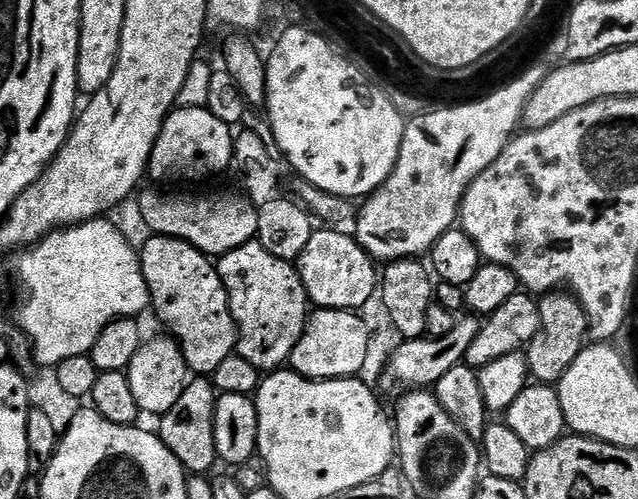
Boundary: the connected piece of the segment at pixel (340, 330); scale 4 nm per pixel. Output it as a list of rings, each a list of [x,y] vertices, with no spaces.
[[[314,309],[306,318],[300,343],[288,362],[293,372],[310,381],[339,381],[342,377],[357,378],[370,357],[370,329],[354,311]]]

